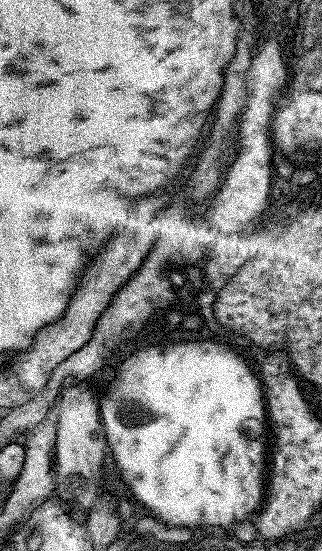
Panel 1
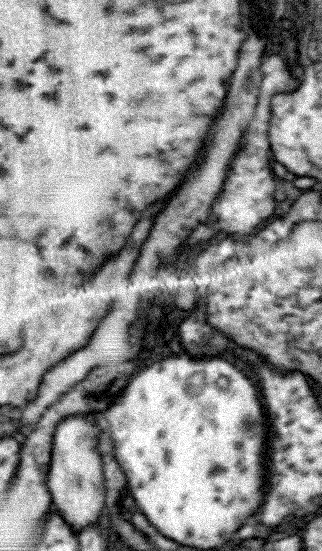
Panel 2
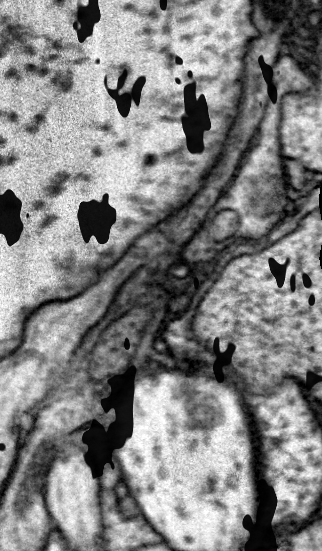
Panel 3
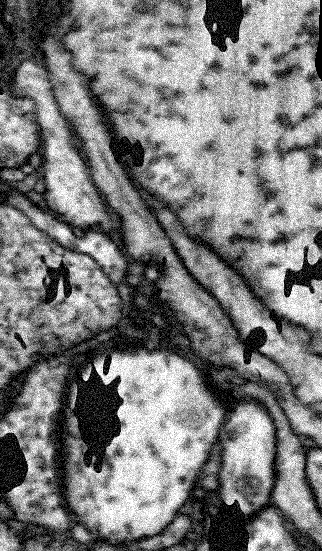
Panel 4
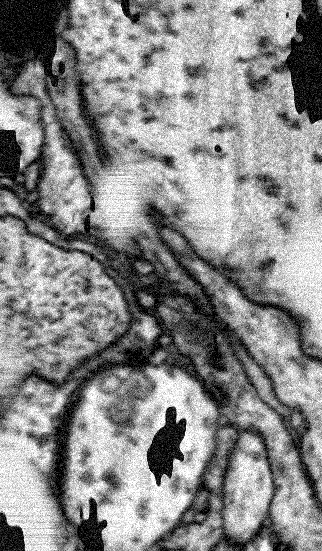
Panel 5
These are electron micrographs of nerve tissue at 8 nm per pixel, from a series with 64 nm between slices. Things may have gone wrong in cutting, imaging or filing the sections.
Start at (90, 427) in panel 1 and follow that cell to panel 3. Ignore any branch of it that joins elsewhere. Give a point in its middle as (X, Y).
(73, 486)

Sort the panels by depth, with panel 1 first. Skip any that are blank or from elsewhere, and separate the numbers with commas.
1, 4, 2, 5, 3

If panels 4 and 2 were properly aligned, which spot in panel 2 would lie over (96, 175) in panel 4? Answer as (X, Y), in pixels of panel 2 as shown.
(219, 176)

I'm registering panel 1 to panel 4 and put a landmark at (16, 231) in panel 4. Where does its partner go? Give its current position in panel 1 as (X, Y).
(302, 241)

